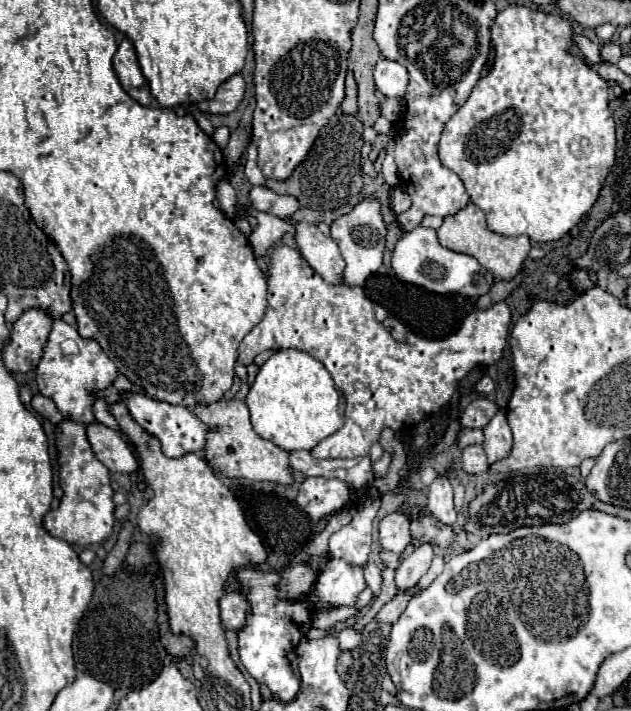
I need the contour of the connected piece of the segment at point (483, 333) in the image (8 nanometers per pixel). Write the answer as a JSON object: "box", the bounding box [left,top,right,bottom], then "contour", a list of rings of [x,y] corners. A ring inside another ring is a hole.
{"box":[238,246,510,458],"contour":[[[278,246],[268,262],[268,308],[264,318],[246,334],[238,348],[238,362],[248,366],[264,350],[288,350],[296,348],[308,352],[320,360],[330,372],[336,388],[346,400],[344,426],[312,448],[316,458],[356,458],[370,452],[370,446],[380,438],[384,426],[392,430],[404,428],[404,424],[416,424],[436,412],[440,412],[452,398],[458,382],[474,366],[492,366],[500,362],[510,328],[510,310],[504,302],[490,306],[488,310],[476,310],[468,314],[460,328],[440,340],[428,340],[416,334],[408,334],[404,342],[396,342],[390,332],[374,320],[374,304],[366,298],[362,288],[348,288],[344,284],[328,284],[318,272],[314,272],[296,248]]]}

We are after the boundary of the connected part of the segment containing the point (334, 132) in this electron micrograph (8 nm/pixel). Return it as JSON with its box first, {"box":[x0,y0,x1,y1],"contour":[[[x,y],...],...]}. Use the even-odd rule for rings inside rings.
{"box":[266,110,364,210],"contour":[[[338,110],[320,130],[314,146],[308,152],[308,158],[296,166],[292,176],[286,180],[268,180],[266,186],[276,194],[296,196],[300,206],[312,210],[336,210],[350,204],[364,188],[360,168],[360,150],[364,146],[362,130],[364,128],[356,120],[356,116],[348,116]]]}

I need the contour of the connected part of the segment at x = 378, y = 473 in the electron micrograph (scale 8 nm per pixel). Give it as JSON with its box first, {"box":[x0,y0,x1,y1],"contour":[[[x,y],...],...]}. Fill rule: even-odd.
{"box":[373,451,392,479],"contour":[[[385,451],[383,456],[373,464],[375,479],[383,478],[387,474],[391,460],[392,454]]]}

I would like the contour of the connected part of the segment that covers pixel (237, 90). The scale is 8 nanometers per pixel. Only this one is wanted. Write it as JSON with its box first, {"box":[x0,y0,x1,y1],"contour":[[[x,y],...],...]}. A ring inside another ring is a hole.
{"box":[208,74,244,114],"contour":[[[234,74],[218,88],[214,100],[208,102],[208,112],[210,114],[230,114],[236,110],[242,96],[244,96],[244,80],[240,74]]]}

